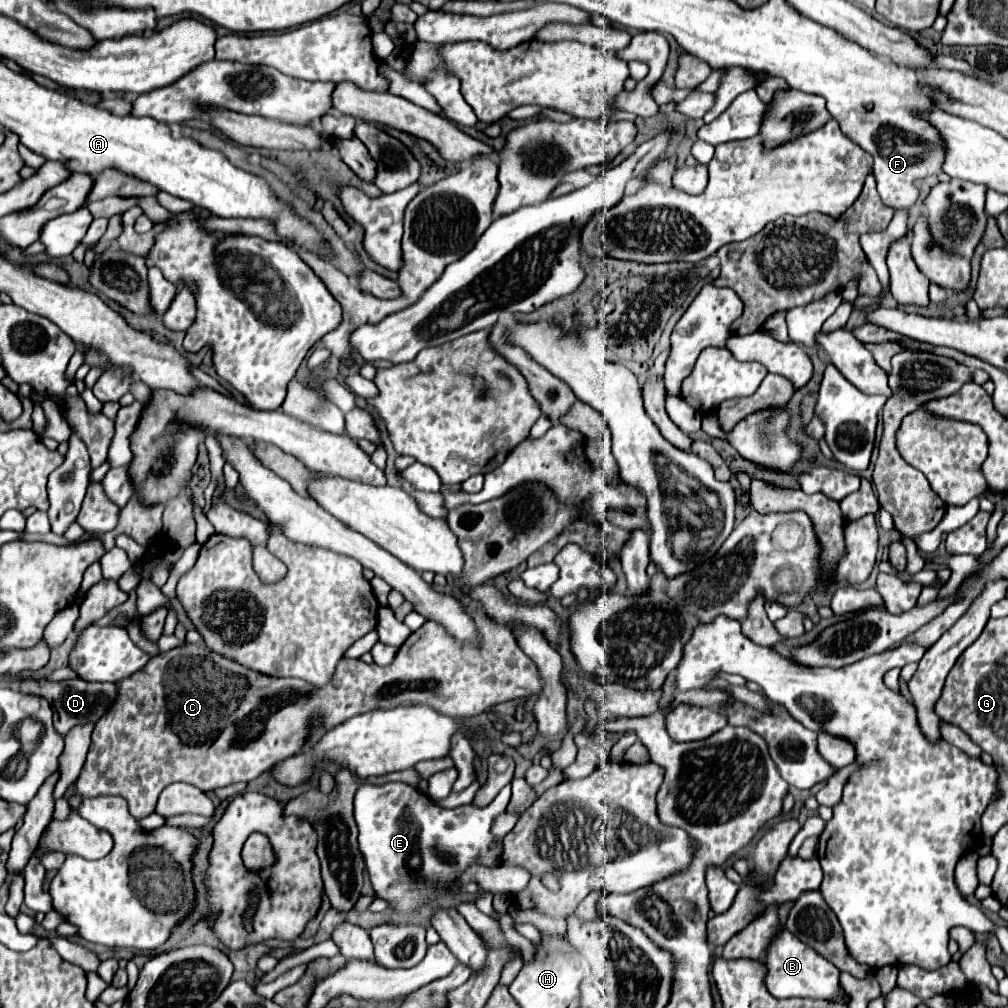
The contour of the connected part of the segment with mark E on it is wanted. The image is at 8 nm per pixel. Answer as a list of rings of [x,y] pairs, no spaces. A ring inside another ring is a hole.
[[[406,783],[360,785],[354,797],[358,849],[362,851],[374,895],[386,899],[392,911],[408,915],[428,903],[466,895],[470,883],[458,885],[460,873],[472,865],[500,865],[500,841],[516,825],[516,815],[504,813],[508,801],[510,785],[502,787],[486,807],[462,805],[456,809],[440,807]]]

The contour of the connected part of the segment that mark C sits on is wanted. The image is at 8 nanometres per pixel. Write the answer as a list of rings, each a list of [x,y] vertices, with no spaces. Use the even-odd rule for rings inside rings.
[[[470,605],[466,609],[474,611],[474,621],[484,639],[482,649],[462,647],[444,631],[442,625],[426,621],[406,639],[394,661],[388,665],[398,667],[398,675],[390,675],[388,667],[366,665],[360,659],[342,659],[334,679],[322,689],[312,687],[302,679],[276,679],[276,685],[242,685],[242,667],[212,651],[206,651],[202,645],[188,643],[184,647],[160,653],[152,657],[140,673],[134,673],[118,683],[118,699],[92,731],[90,751],[74,791],[80,797],[120,795],[128,801],[130,815],[142,819],[156,809],[158,795],[170,783],[184,781],[202,791],[214,791],[218,787],[238,781],[248,783],[260,777],[276,763],[300,751],[308,735],[308,721],[314,715],[324,717],[326,729],[370,709],[392,709],[408,703],[430,703],[444,715],[472,717],[502,701],[540,695],[544,689],[542,675],[538,675],[536,663],[518,647],[510,631],[498,623],[492,623],[482,611],[476,611]]]

